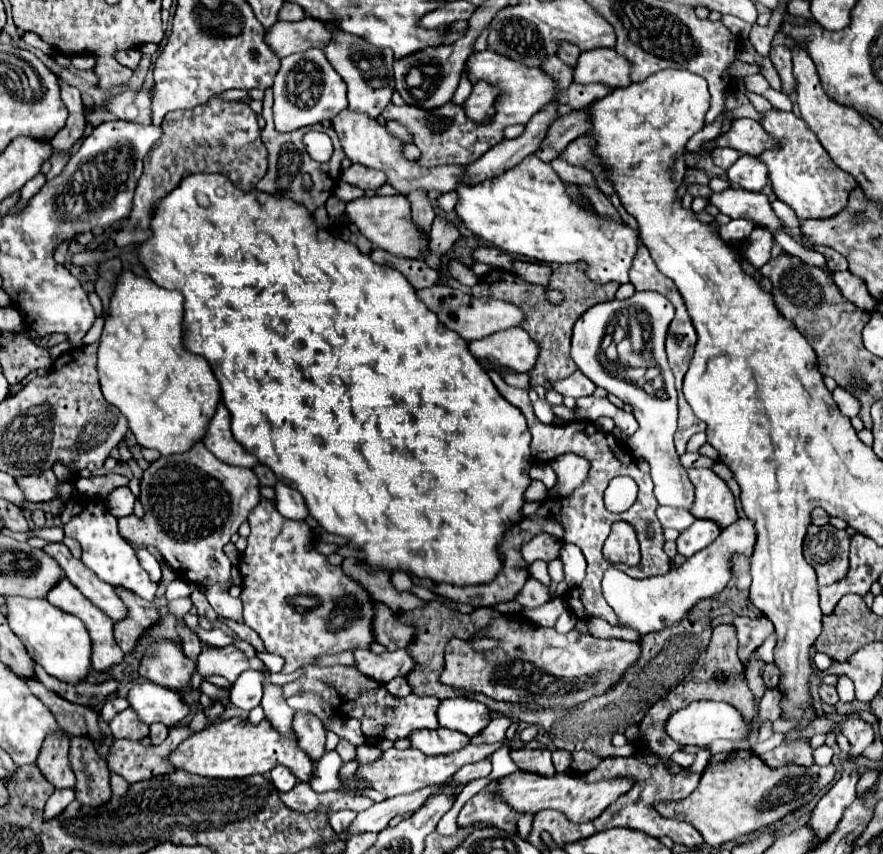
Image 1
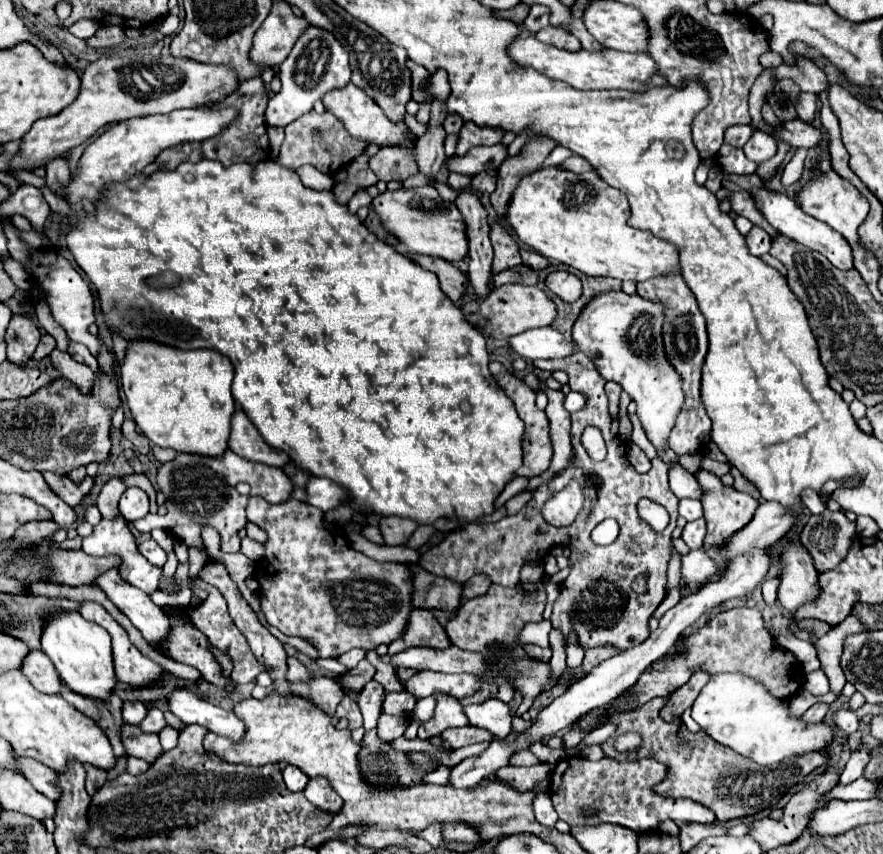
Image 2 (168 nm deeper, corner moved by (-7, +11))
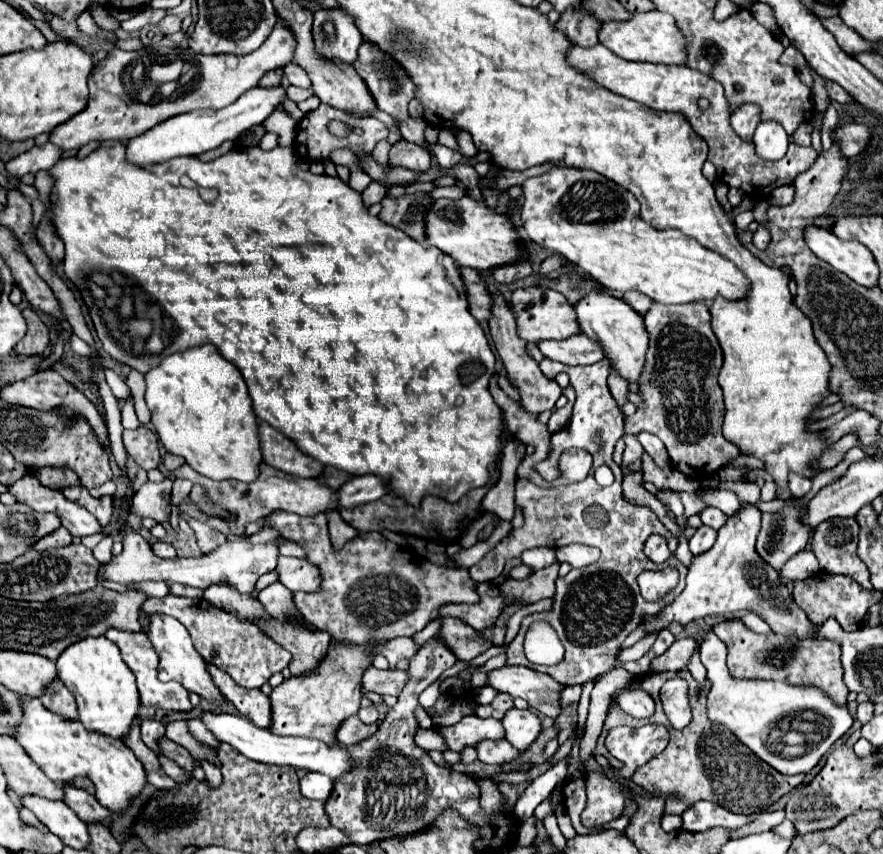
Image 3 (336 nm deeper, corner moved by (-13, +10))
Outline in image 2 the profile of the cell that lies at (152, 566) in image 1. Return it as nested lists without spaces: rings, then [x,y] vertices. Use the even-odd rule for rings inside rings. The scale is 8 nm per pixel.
[[[152,538],[140,542],[138,552],[140,552],[148,562],[152,562],[152,564],[158,566],[158,568],[162,568],[164,562],[166,562],[166,552],[164,552],[164,550],[162,550],[162,548],[152,540]]]

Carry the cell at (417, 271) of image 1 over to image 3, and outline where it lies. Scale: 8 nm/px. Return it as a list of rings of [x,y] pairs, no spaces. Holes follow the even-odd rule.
[[[460,269],[460,277],[464,281],[466,293],[468,293],[468,309],[470,313],[478,319],[478,321],[488,321],[490,317],[490,307],[492,307],[492,299],[488,295],[488,287],[486,283],[480,279],[476,269]]]

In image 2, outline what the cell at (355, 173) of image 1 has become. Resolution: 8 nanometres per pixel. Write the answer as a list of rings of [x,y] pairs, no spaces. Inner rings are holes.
[[[400,146],[380,148],[380,152],[370,158],[370,168],[384,182],[390,182],[390,180],[402,182],[418,174],[414,152],[410,148],[400,148]]]

